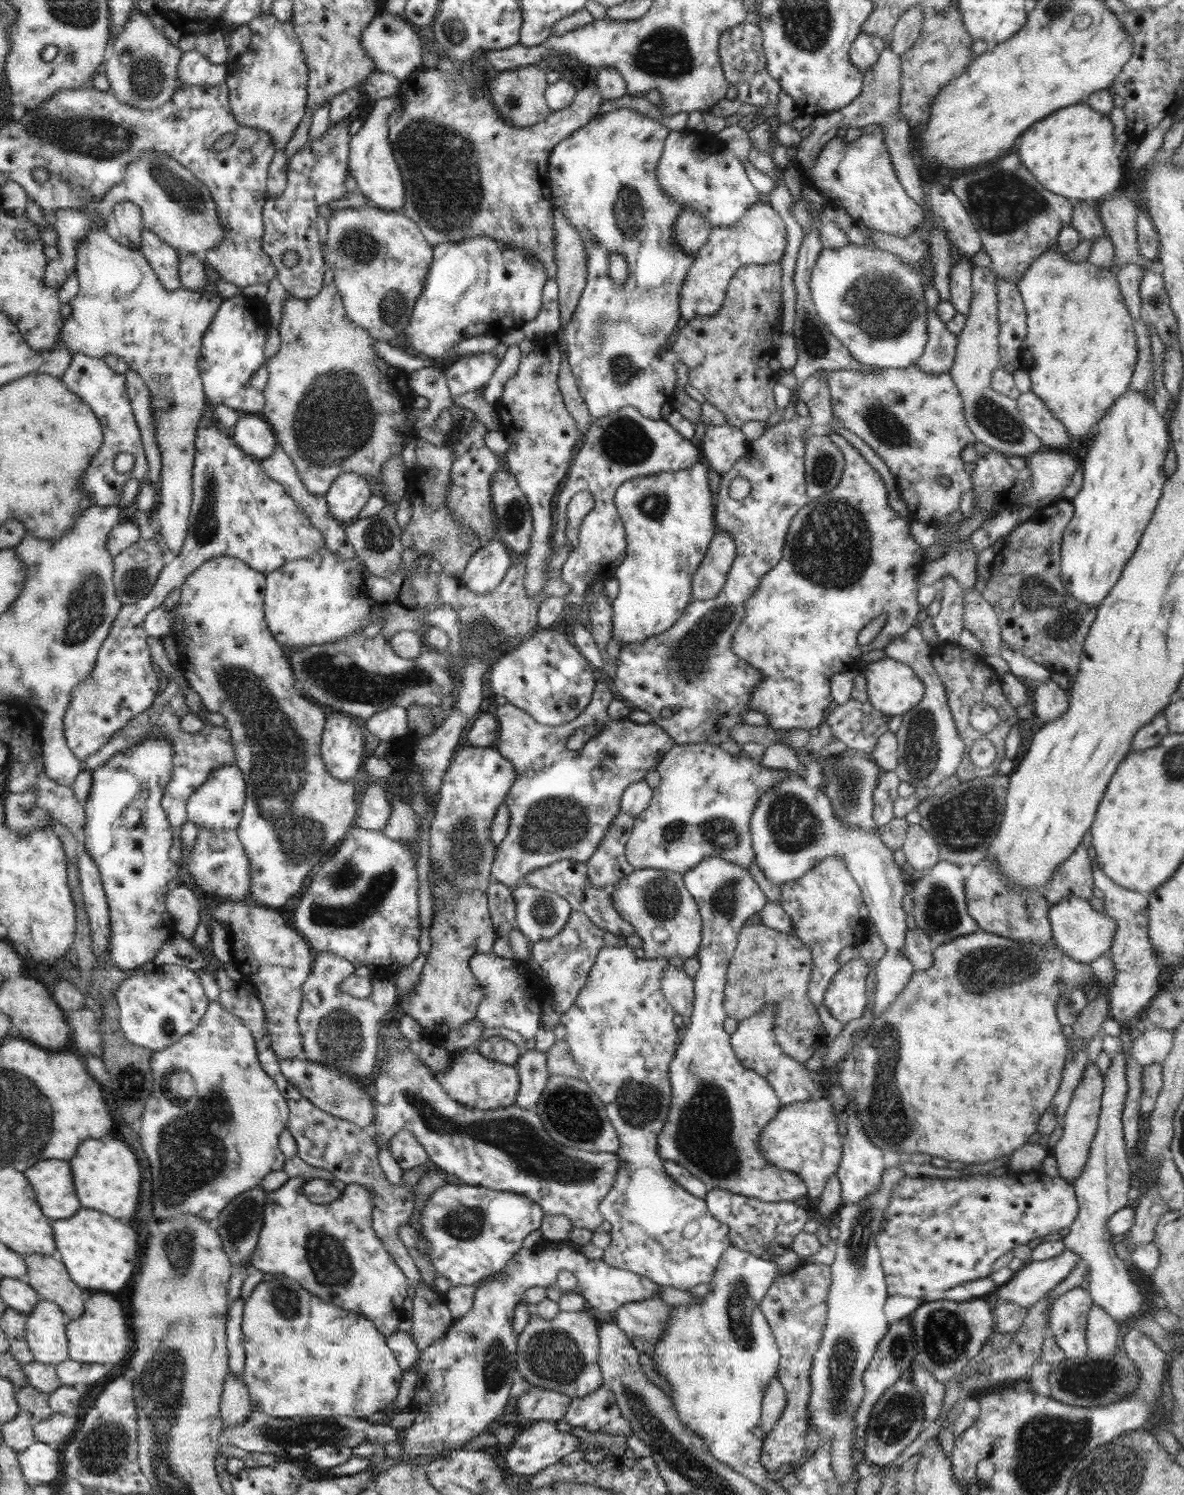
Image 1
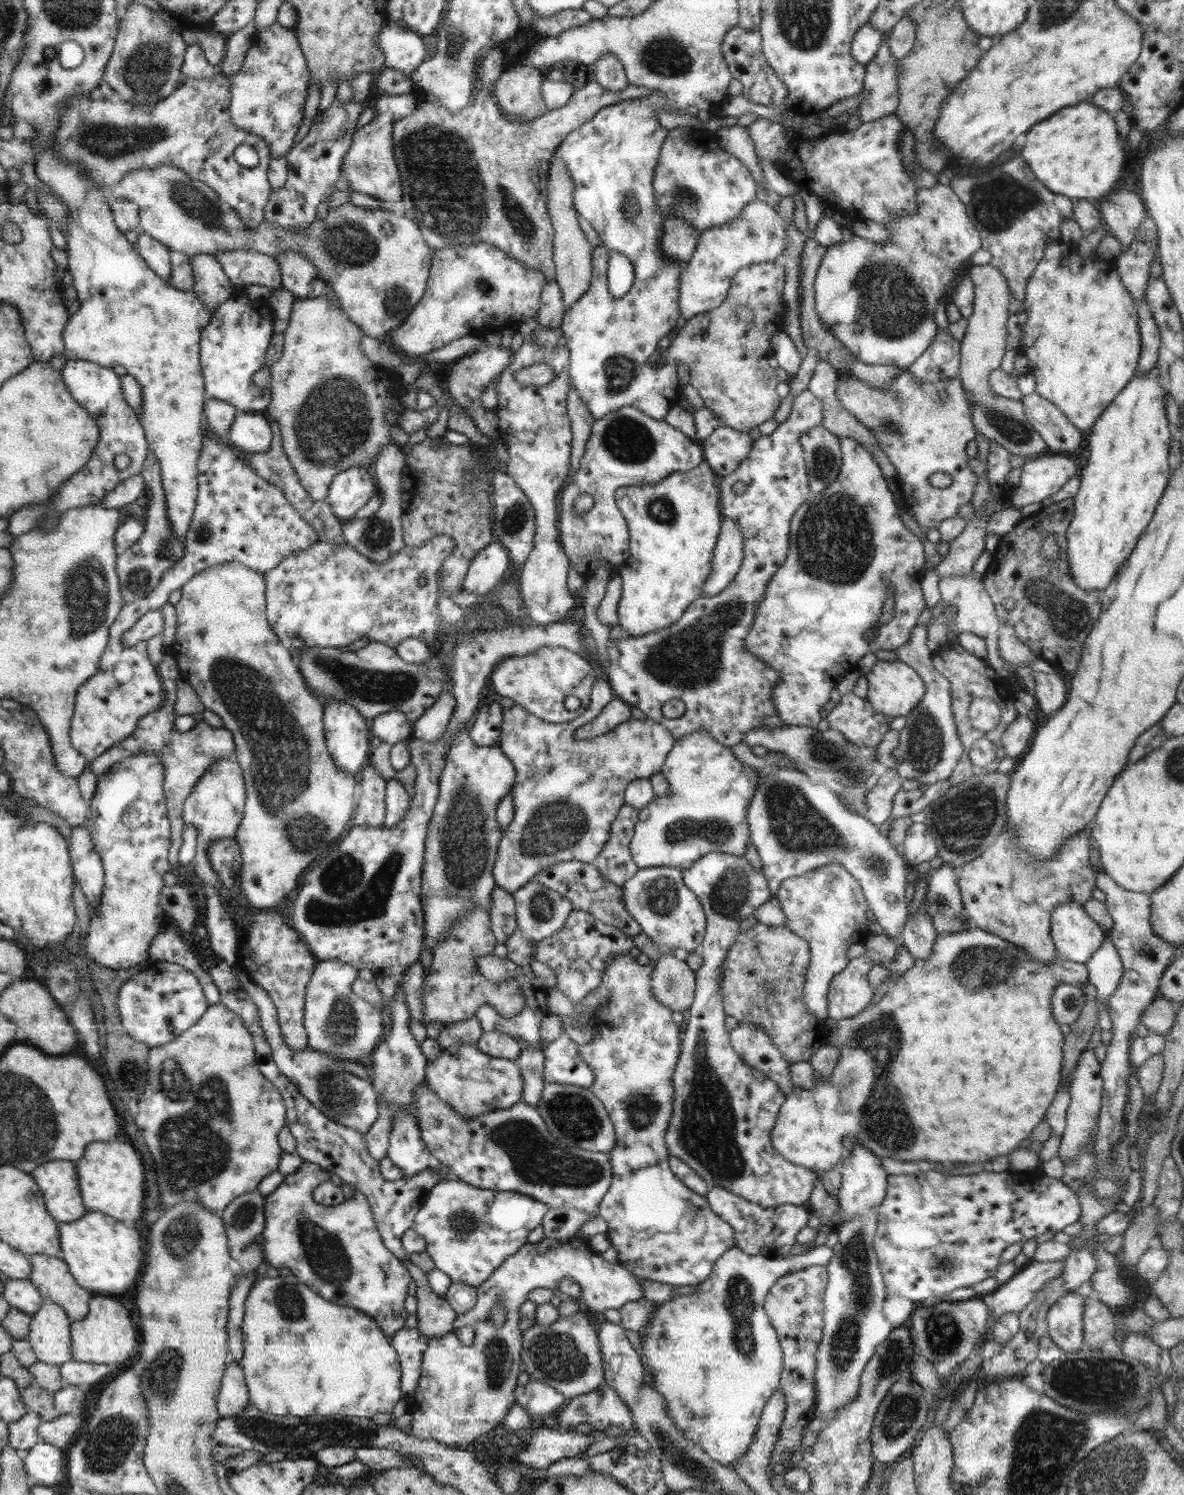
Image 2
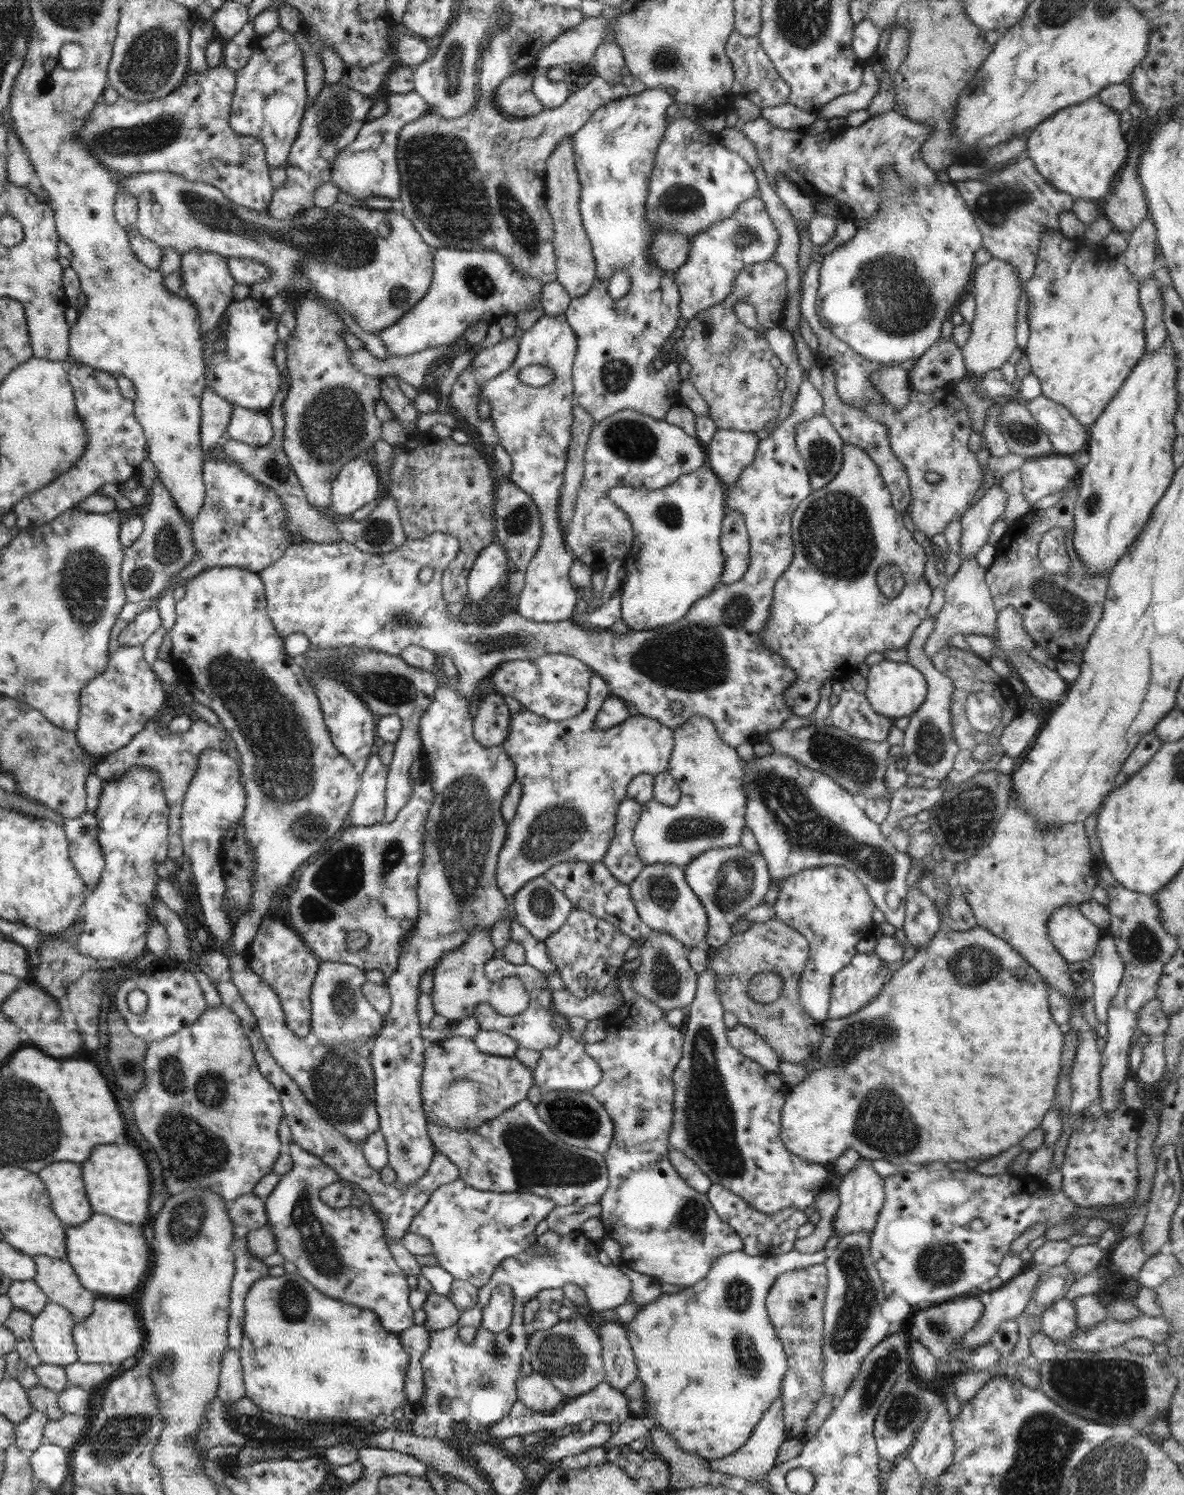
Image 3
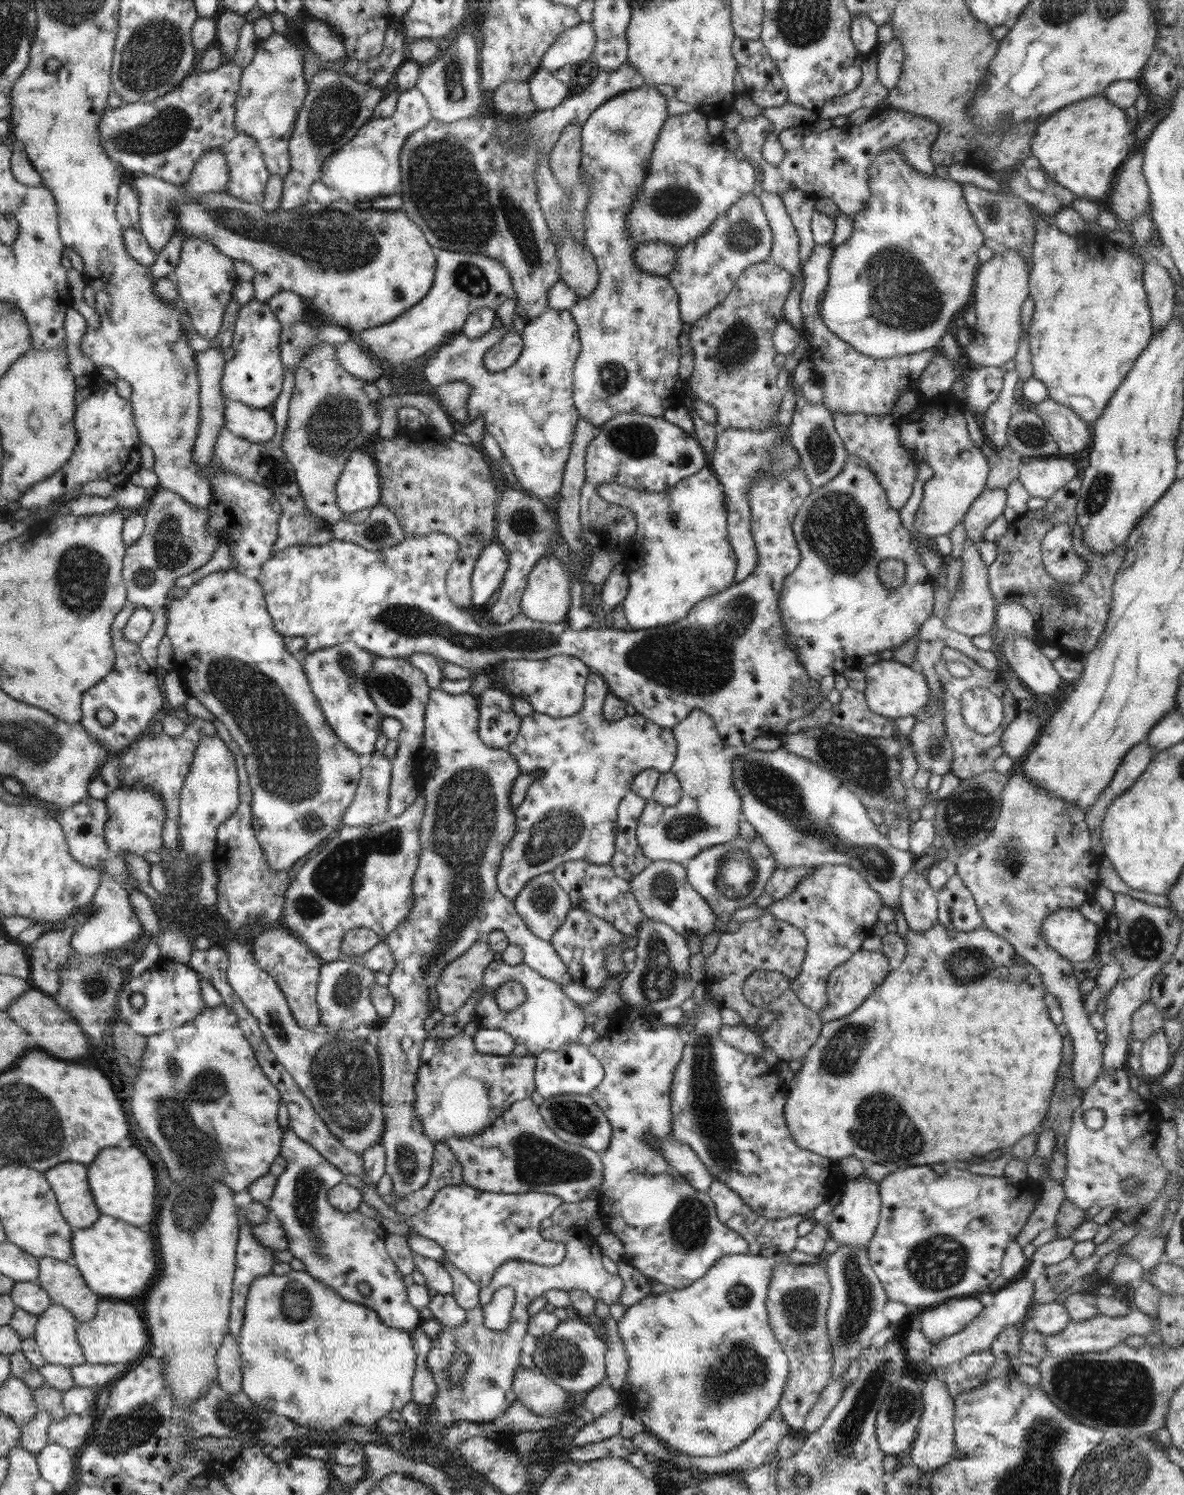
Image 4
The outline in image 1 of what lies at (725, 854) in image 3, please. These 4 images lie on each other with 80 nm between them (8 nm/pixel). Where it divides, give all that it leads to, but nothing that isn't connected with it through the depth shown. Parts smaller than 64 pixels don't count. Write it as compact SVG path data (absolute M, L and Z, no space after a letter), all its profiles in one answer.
M709 856L708 858L702 859L702 862L699 862L696 866L694 866L694 868L691 868L683 873L683 881L685 882L685 887L688 889L688 892L694 897L702 919L701 943L696 955L699 962L699 969L696 976L693 978L695 984L695 997L693 1000L693 1011L690 1016L691 1022L690 1025L687 1026L687 1029L681 1032L678 1049L675 1052L672 1062L669 1064L671 1101L665 1125L661 1128L660 1133L658 1133L657 1136L658 1155L662 1156L662 1160L674 1161L683 1168L686 1168L686 1170L694 1174L696 1178L706 1184L706 1189L708 1191L712 1189L722 1189L732 1192L732 1194L746 1196L746 1198L756 1198L756 1200L760 1200L760 1202L794 1203L799 1198L807 1198L808 1187L806 1187L806 1183L798 1177L798 1174L790 1171L782 1171L778 1169L776 1165L772 1165L768 1159L764 1159L764 1153L761 1152L761 1146L759 1145L759 1138L762 1129L765 1128L768 1122L774 1118L774 1115L782 1107L780 1099L777 1097L774 1089L770 1086L770 1083L765 1078L762 1078L761 1074L742 1066L742 1063L733 1052L731 1034L728 1034L723 1027L723 1022L728 1017L723 1007L726 973L729 962L731 961L732 955L734 955L734 950L737 946L738 933L742 930L744 922L746 922L750 916L754 916L754 914L764 908L764 905L767 903L766 895L762 890L760 890L758 883L752 878L752 875L749 873L748 869L742 868L733 862L728 862L719 856Z

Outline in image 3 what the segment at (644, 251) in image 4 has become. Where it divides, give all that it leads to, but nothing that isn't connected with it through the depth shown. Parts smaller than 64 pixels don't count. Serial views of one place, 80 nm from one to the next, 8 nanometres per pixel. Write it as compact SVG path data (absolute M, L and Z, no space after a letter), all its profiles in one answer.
M657 232L648 249L648 260L654 262L656 268L674 273L688 259L691 239L674 232Z

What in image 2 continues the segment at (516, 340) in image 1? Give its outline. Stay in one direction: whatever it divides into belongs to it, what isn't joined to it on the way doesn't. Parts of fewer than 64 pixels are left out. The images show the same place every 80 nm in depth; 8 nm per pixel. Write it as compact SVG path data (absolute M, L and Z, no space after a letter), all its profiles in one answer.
M554 280L546 282L540 295L540 306L537 312L538 326L556 329L561 326L566 308L562 302L562 291Z

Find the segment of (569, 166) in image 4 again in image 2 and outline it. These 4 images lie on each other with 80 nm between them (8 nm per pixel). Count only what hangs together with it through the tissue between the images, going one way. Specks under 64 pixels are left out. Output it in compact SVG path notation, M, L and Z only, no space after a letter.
M554 156L549 166L547 180L548 195L546 204L555 236L553 238L553 258L555 263L555 281L562 291L562 302L570 308L588 290L593 275L592 244L586 239L578 222L578 213L574 209L574 183L563 160Z

